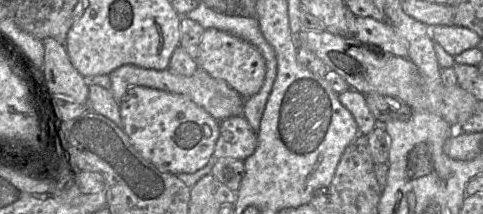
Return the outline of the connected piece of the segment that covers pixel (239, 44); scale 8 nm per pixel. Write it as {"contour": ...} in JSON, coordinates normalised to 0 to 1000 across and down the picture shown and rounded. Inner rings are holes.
{"contour":[[[445,131],[422,145],[404,280],[410,318],[420,322],[443,364],[464,374],[505,458],[530,439],[549,369],[549,276],[536,234],[524,206],[495,173]]]}

